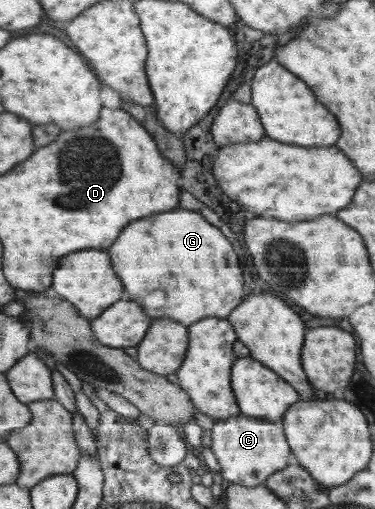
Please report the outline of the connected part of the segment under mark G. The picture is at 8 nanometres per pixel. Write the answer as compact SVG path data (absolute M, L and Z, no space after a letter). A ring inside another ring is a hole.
M174 208L170 213L138 218L122 230L107 252L114 263L113 269L118 271L117 277L122 277L122 285L126 285L124 299L138 301L150 317L170 317L190 326L210 316L227 318L244 301L244 281L230 241L193 210Z

